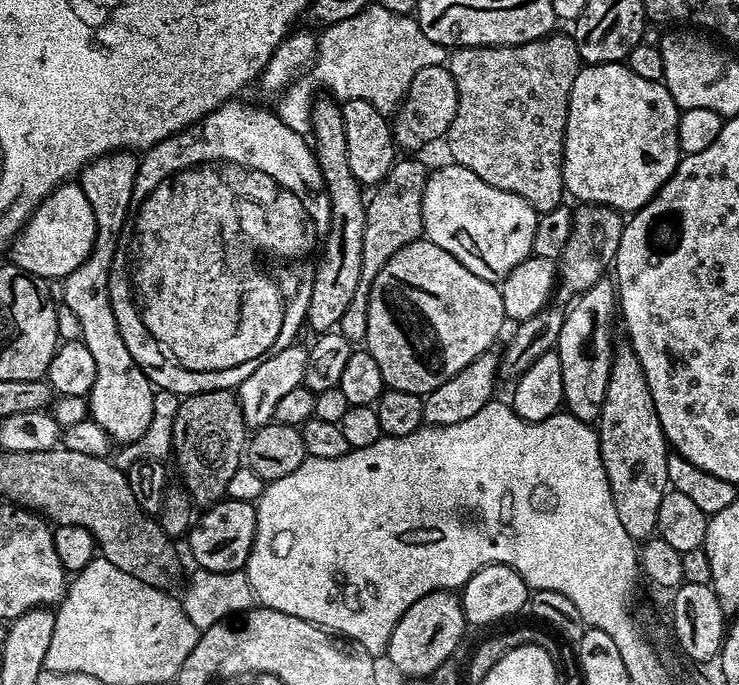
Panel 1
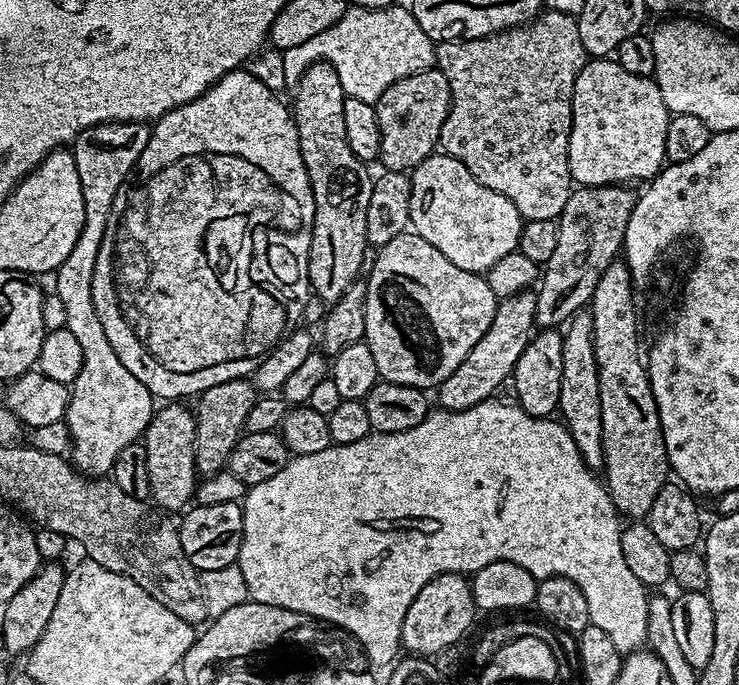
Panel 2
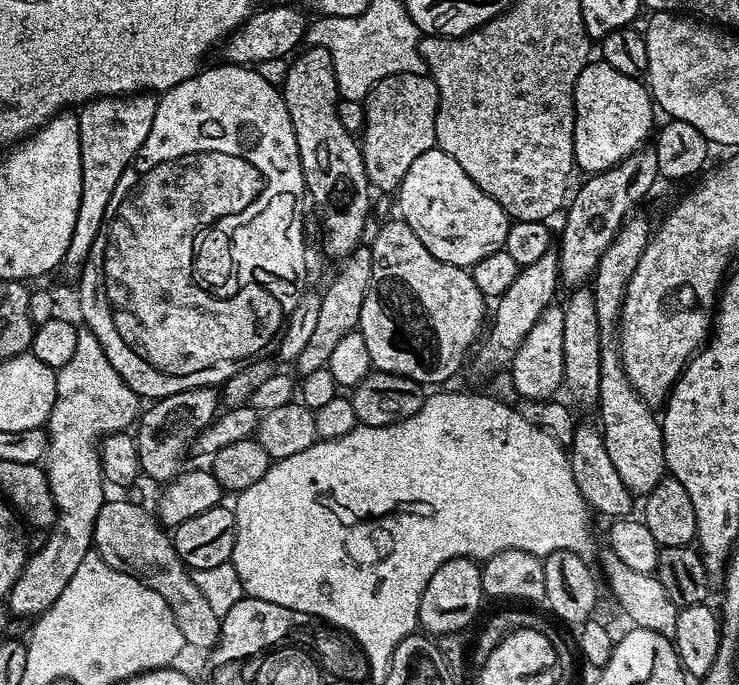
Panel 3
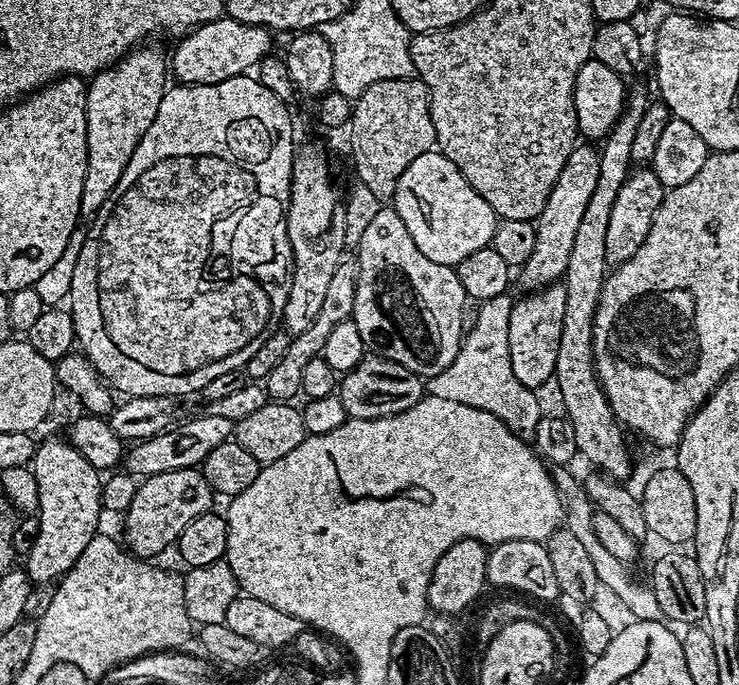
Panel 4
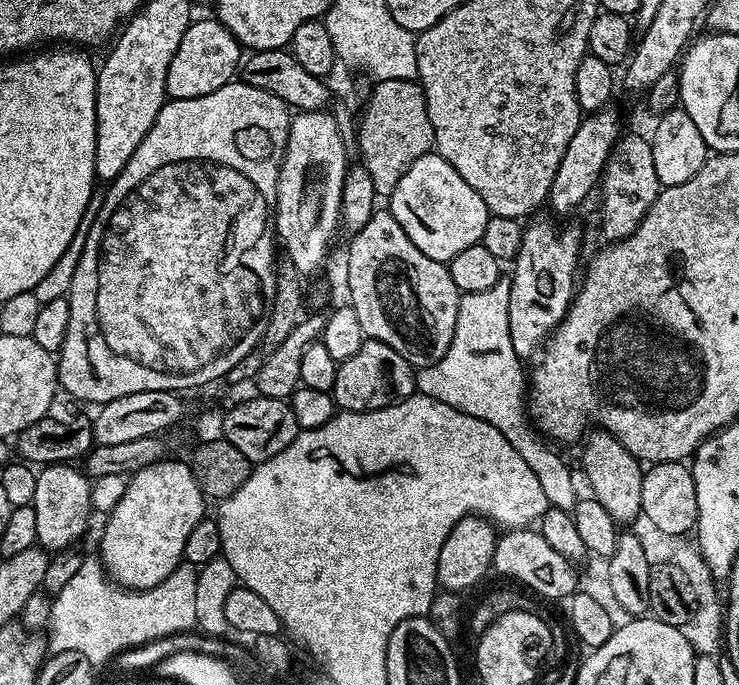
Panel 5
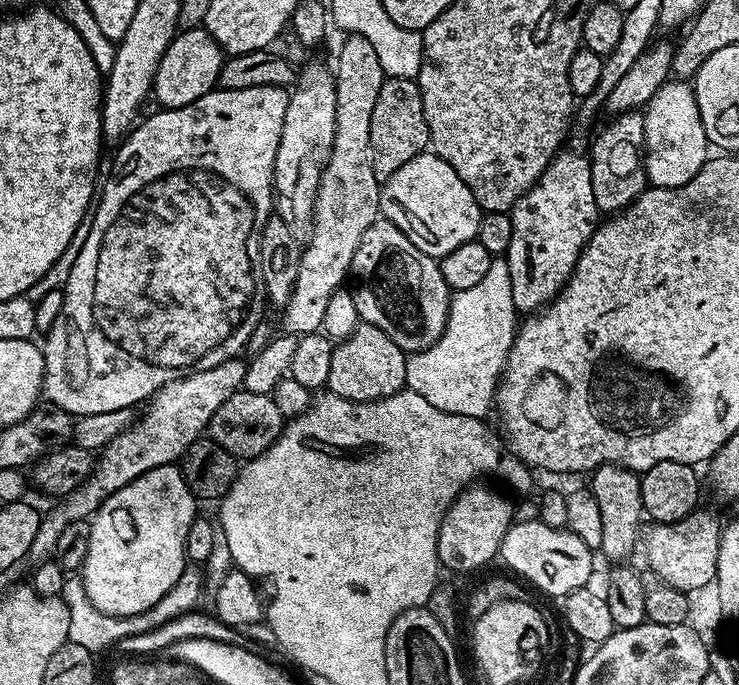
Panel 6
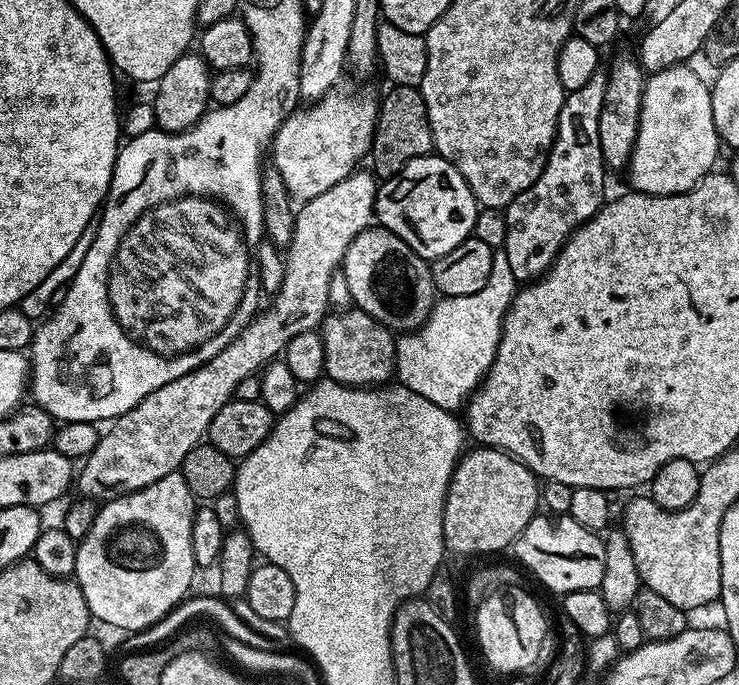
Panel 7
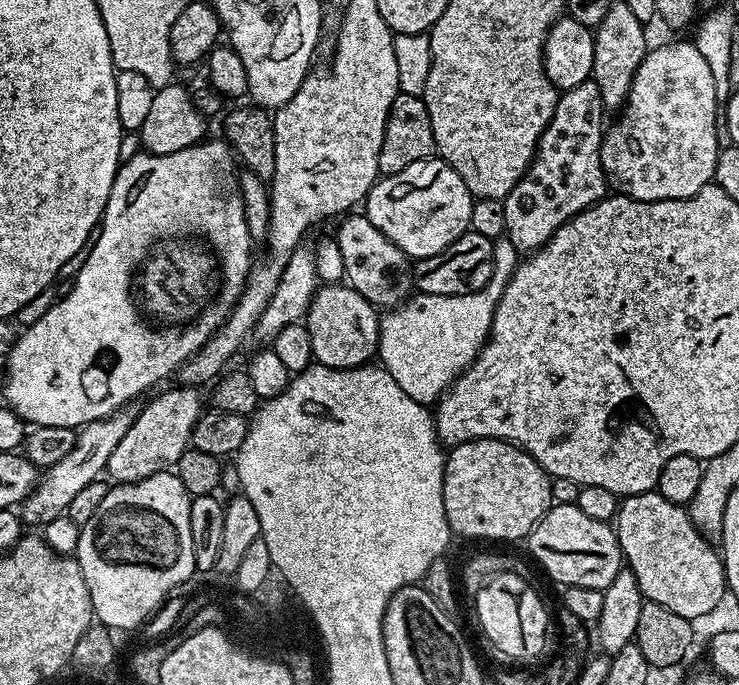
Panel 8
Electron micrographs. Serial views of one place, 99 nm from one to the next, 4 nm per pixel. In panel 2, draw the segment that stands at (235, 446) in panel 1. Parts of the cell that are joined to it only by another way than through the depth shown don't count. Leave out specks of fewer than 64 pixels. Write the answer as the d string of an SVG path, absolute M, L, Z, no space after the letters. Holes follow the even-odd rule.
M249 377L232 379L208 387L197 397L194 404L196 414L195 460L197 471L201 475L212 475L221 471L228 463L234 446L245 431L246 418L253 409L254 402L260 397L259 389Z

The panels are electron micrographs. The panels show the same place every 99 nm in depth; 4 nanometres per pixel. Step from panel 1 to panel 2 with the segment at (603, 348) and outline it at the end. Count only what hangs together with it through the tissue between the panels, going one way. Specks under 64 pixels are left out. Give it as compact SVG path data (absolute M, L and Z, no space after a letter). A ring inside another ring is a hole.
M577 314L568 321L562 332L562 390L558 390L559 419L567 428L582 462L593 470L603 469L604 447L602 446L602 394L598 390L598 366L594 358L592 341L592 317Z

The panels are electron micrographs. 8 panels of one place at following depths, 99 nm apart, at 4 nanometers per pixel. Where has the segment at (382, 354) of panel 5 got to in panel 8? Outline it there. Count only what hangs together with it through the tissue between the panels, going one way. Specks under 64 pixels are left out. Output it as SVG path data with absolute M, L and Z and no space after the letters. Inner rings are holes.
M347 283L320 284L303 319L310 334L312 359L331 368L363 368L380 347L380 316L375 304Z

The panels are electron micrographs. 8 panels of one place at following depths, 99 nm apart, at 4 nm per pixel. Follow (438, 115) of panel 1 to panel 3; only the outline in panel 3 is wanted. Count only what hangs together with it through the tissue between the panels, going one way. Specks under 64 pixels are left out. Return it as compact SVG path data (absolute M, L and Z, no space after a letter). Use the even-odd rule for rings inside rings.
M390 74L368 91L364 105L364 131L358 143L369 185L380 192L395 193L406 170L426 150L436 147L438 86L427 74Z

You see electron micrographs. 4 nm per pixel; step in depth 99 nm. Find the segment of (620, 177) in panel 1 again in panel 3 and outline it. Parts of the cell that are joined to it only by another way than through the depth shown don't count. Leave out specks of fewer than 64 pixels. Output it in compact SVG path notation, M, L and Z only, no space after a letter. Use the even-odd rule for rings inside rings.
M589 62L582 74L578 74L574 110L575 167L579 171L581 168L584 174L605 172L622 162L622 158L645 147L654 132L652 119L658 116L652 94L643 79L622 74L603 62Z

